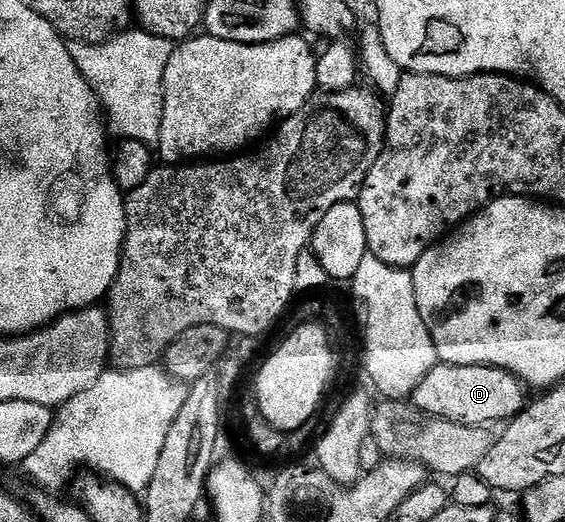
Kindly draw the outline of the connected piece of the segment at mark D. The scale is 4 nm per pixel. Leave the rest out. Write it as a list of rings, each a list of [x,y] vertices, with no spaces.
[[[439,364],[414,389],[412,405],[417,410],[465,426],[509,423],[528,404],[527,387],[506,370],[495,366],[447,366]]]

